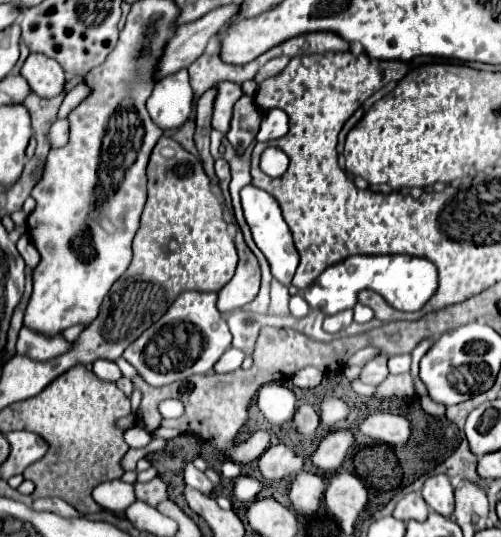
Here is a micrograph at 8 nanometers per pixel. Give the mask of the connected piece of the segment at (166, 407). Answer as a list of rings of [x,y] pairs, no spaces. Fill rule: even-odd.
[[[168,399],[168,401],[162,401],[160,403],[160,413],[162,413],[162,417],[180,417],[182,413],[184,413],[184,405],[182,405],[182,401],[178,401],[178,399]]]

